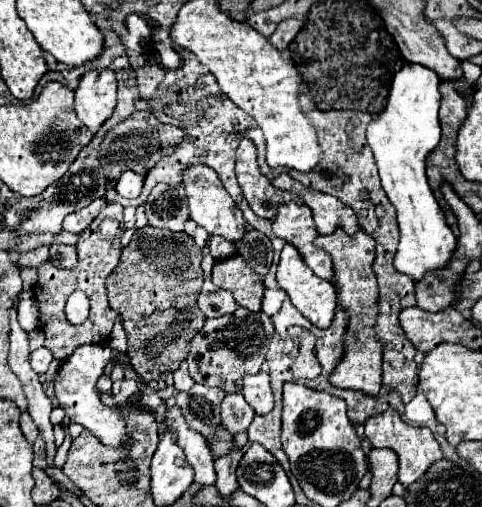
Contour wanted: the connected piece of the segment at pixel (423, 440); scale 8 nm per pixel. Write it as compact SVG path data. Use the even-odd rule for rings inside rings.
M388 409L384 413L378 413L374 417L370 417L366 423L366 439L372 443L372 447L388 447L392 451L396 451L398 459L400 459L400 469L398 469L398 481L408 487L410 483L414 483L422 473L426 473L426 469L442 459L442 451L440 451L440 445L436 443L434 435L430 429L416 429L408 423L404 423L398 415L398 411L394 409Z

